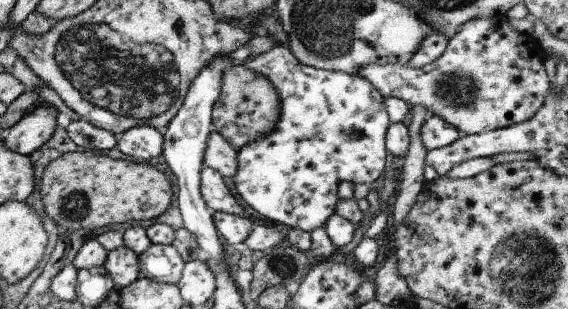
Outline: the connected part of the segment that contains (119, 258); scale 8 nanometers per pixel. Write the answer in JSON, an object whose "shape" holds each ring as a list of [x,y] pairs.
{"shape":[[[128,247],[106,252],[102,266],[111,277],[114,289],[121,289],[138,278],[138,256]]]}

